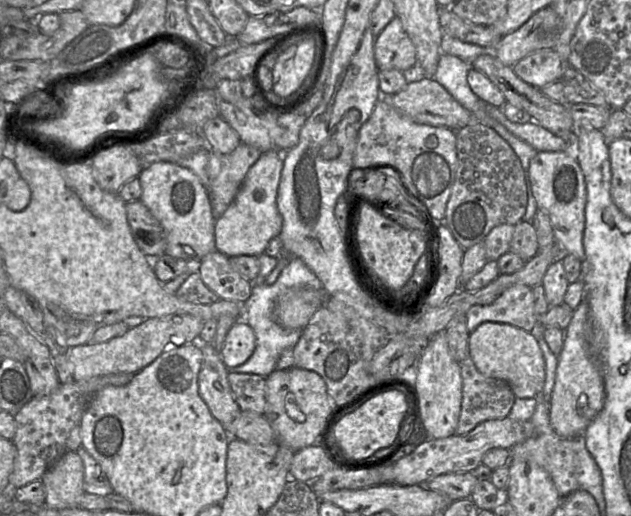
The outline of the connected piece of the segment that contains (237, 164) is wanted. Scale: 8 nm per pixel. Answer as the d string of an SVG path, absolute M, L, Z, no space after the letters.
M242 142L229 154L209 153L209 200L215 221L234 201L248 170L261 154L259 149Z

